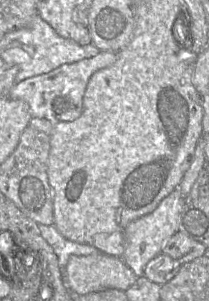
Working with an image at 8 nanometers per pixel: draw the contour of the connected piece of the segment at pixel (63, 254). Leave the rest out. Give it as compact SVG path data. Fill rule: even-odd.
M39 225L39 230L41 236L46 240L46 242L51 246L54 253L58 258L58 264L60 269L64 272L65 279L65 267L71 256L86 256L90 254L101 254L102 252L96 247L90 244L79 244L77 242L70 241L63 237L54 225Z

